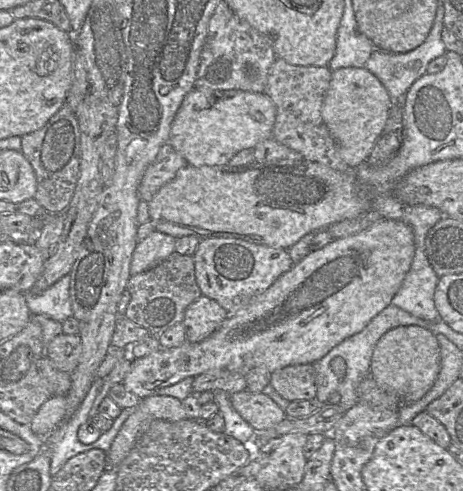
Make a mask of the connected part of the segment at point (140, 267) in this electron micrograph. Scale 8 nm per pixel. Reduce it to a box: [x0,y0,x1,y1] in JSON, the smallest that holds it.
[130,230,176,275]

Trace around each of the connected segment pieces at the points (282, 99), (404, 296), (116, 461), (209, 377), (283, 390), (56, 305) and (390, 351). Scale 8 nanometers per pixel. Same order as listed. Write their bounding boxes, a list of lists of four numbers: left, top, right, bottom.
[[264,57,355,173],[392,227,441,321],[107,395,186,469],[193,369,246,394],[270,364,317,402],[24,274,72,322],[370,326,440,404]]

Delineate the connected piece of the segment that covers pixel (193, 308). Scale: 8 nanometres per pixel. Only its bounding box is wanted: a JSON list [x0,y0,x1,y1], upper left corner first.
[182,295,229,343]

